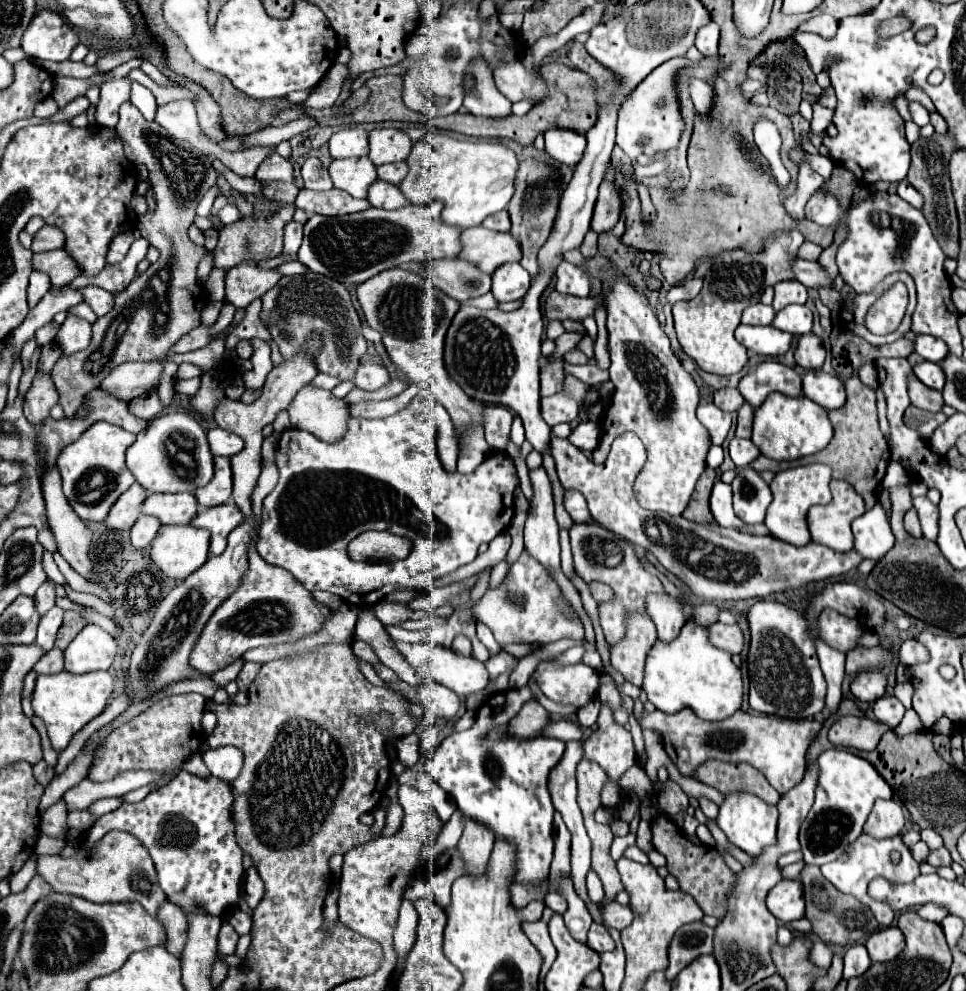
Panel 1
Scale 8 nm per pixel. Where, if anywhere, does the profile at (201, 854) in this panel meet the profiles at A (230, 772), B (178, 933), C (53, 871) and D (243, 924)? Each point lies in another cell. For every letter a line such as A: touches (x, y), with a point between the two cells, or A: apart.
A: touches (221, 779)
B: touches (177, 907)
C: touches (142, 846)
D: touches (230, 910)

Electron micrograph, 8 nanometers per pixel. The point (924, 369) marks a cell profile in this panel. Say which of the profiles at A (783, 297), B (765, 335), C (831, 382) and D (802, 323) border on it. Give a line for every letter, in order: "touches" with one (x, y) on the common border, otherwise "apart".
A: apart
B: apart
C: apart
D: apart

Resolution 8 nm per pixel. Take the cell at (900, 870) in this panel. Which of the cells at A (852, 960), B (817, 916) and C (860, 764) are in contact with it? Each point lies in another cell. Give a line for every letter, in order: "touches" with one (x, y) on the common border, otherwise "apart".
A: apart
B: touches (851, 894)
C: touches (843, 852)

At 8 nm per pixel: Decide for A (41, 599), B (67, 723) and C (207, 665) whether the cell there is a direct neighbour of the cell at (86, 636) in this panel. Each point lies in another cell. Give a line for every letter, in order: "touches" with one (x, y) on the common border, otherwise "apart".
A: apart
B: touches (85, 672)
C: apart

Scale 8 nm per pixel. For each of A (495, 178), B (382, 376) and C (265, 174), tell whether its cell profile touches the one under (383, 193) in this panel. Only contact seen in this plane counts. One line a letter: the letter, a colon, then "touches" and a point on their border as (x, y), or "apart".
A: touches (404, 195)
B: apart
C: apart

